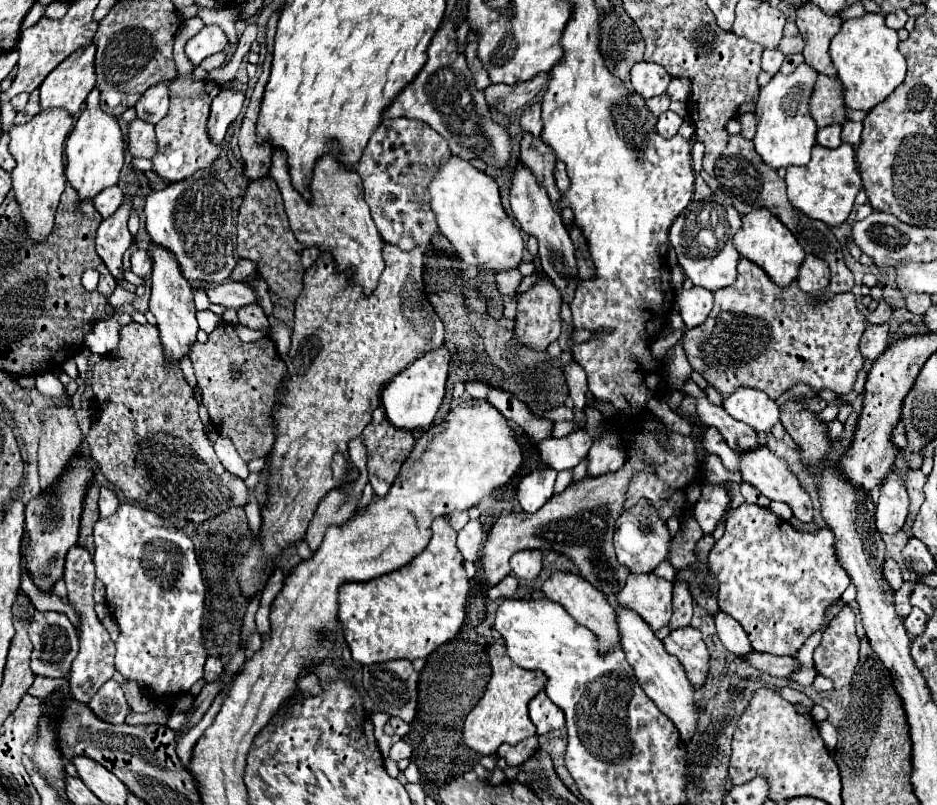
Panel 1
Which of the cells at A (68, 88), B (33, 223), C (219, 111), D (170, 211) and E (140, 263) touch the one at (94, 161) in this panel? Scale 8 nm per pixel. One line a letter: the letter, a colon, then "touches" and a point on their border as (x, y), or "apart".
A: touches (88, 94)
B: touches (64, 150)
C: apart
D: apart
E: apart

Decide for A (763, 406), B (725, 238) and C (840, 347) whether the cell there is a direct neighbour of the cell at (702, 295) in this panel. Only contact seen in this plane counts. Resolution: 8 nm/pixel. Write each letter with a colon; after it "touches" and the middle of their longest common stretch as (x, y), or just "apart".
A: apart
B: touches (704, 288)
C: touches (707, 315)

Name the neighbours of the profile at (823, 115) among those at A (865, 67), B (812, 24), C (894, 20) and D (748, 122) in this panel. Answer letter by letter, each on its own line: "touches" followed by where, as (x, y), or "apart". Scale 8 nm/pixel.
A: touches (844, 92)
B: touches (827, 74)
C: apart
D: apart

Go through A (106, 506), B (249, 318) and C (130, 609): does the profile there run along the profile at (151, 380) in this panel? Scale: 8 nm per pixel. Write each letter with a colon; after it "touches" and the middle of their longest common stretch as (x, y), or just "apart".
A: touches (117, 492)
B: apart
C: touches (146, 506)

